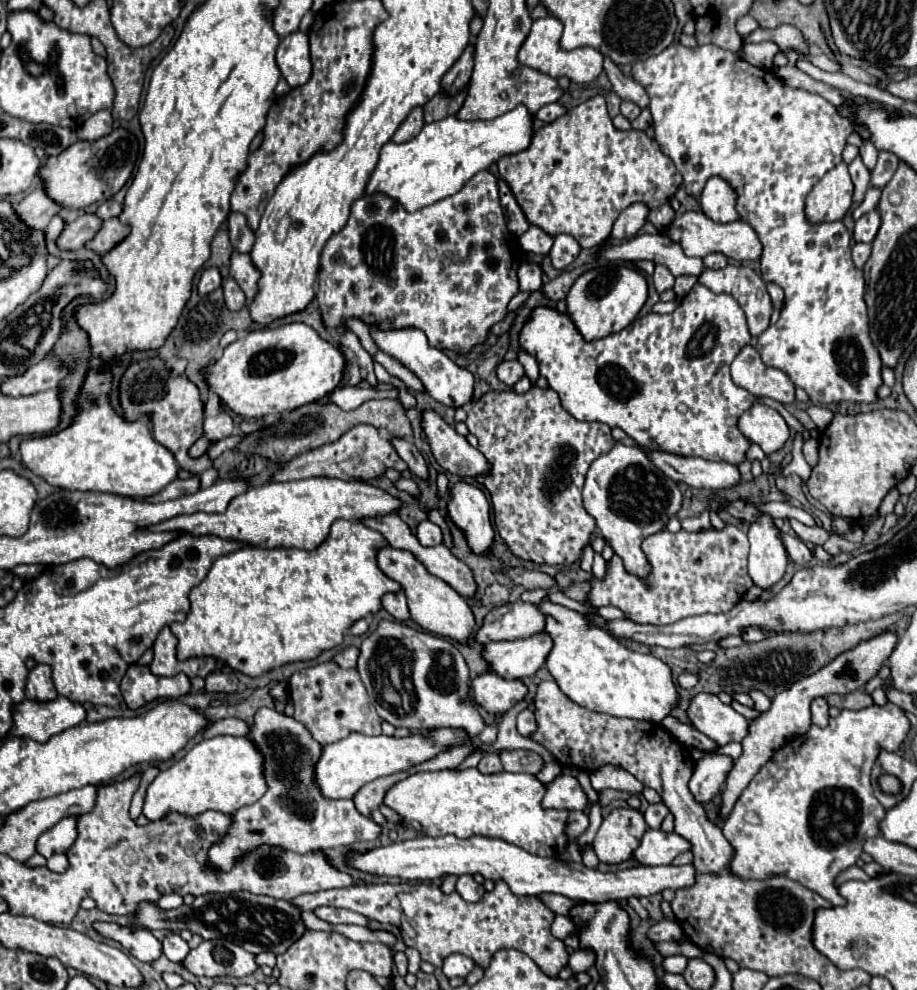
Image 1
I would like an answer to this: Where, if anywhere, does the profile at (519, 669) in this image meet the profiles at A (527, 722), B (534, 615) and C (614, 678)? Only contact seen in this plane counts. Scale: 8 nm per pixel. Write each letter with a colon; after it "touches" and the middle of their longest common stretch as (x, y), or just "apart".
A: apart
B: touches (514, 639)
C: touches (551, 648)

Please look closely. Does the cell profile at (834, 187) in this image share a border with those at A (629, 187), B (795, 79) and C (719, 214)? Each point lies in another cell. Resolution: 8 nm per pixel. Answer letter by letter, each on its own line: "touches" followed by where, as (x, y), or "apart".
A: apart
B: apart
C: apart

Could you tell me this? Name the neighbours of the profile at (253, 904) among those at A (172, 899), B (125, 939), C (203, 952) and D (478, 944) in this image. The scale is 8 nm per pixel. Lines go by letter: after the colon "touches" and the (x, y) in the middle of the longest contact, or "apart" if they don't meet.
A: touches (167, 909)
B: touches (138, 930)
C: touches (233, 943)
D: touches (297, 905)

